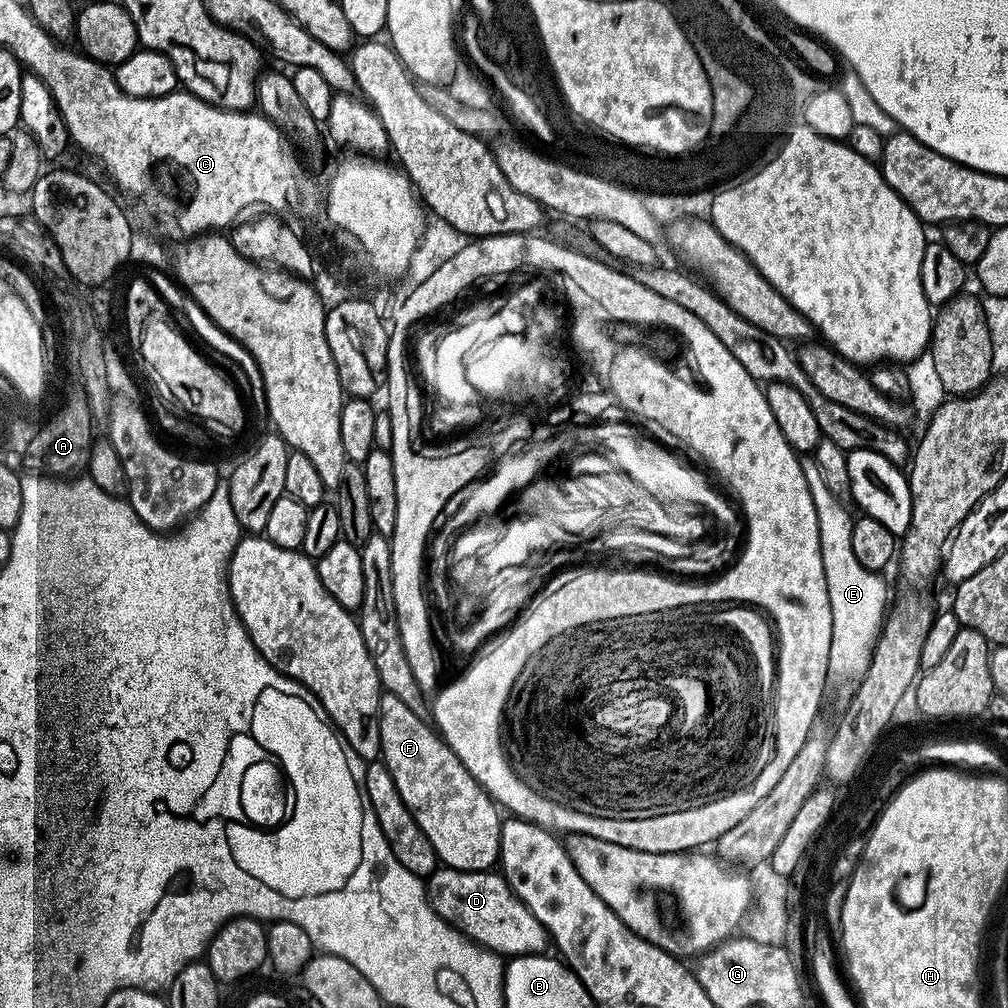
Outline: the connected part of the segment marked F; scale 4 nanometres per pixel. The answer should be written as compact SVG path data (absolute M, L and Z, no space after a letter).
M384 692L380 698L380 756L390 770L390 778L394 778L394 786L398 786L398 794L402 794L402 802L406 802L406 810L414 814L414 822L422 826L422 834L430 838L430 846L434 846L436 859L443 867L486 872L499 861L502 812L496 801L474 779L470 770L462 766L458 754L450 750L435 727L428 720L418 718L402 698L389 692Z

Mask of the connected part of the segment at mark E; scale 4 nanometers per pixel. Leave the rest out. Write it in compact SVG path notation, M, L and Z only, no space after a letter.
M812 458L801 459L802 474L806 474L806 486L810 486L810 498L814 498L814 514L818 514L818 542L822 550L822 570L826 570L826 586L830 594L832 611L832 641L828 675L840 680L859 681L870 666L872 650L880 639L886 613L890 608L888 584L879 572L866 570L858 558L854 558L854 546L850 546L850 530L854 519L848 513L845 501L836 497L826 486L825 479Z

